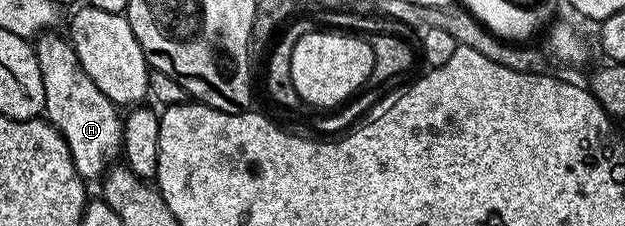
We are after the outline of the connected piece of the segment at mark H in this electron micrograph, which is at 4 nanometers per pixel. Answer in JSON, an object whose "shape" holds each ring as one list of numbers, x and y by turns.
{"shape":[[43,33,37,36,33,44,44,83,44,115,64,137,72,153,72,161,83,180,98,181,122,151,123,116,116,104,100,93,100,89,96,89,96,81,84,73,80,57,76,57,76,49,69,38,65,34,54,34,58,33]]}

